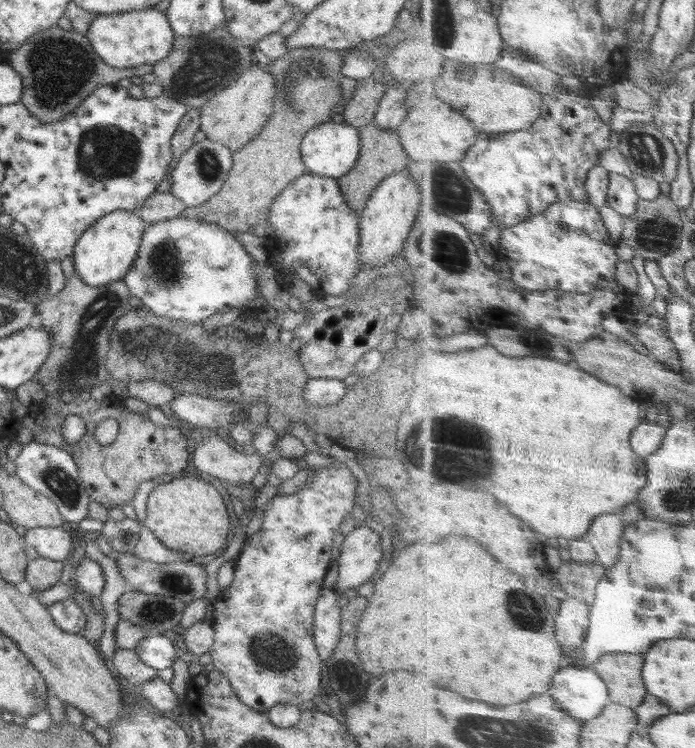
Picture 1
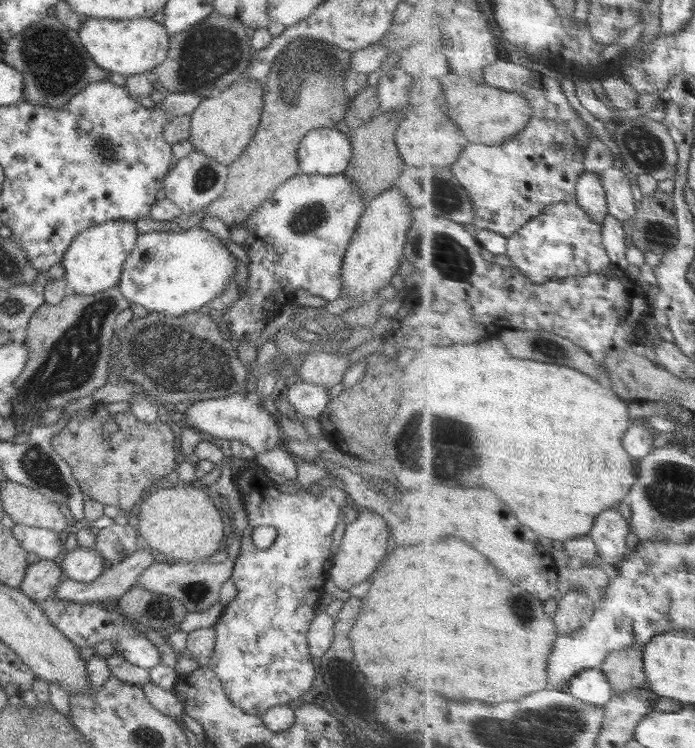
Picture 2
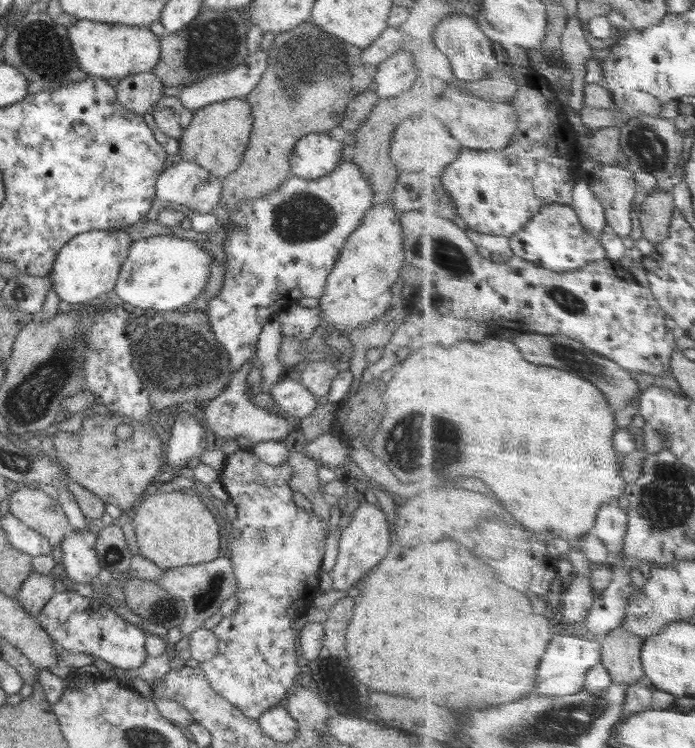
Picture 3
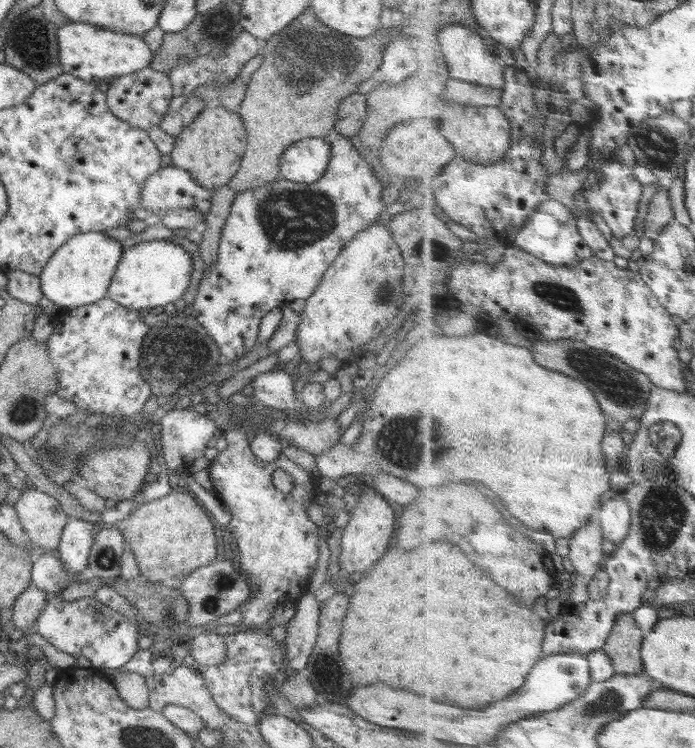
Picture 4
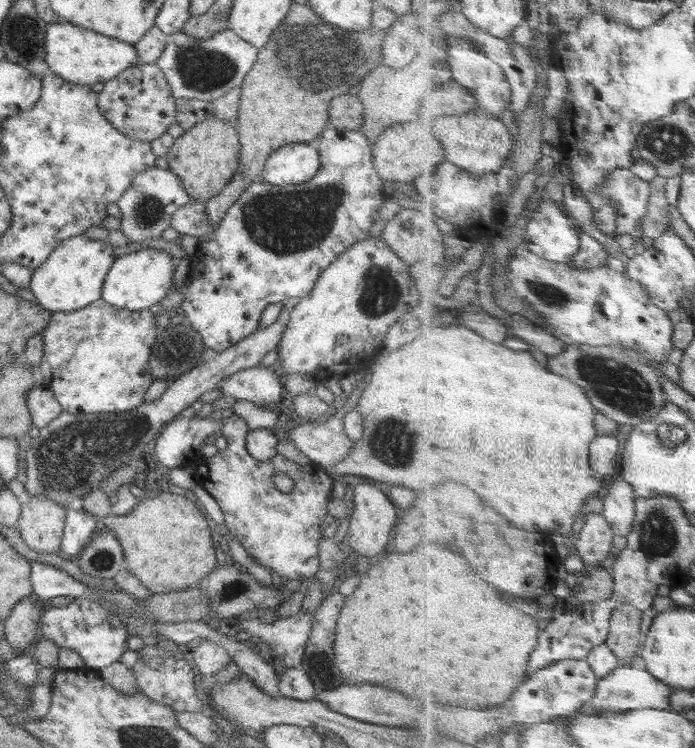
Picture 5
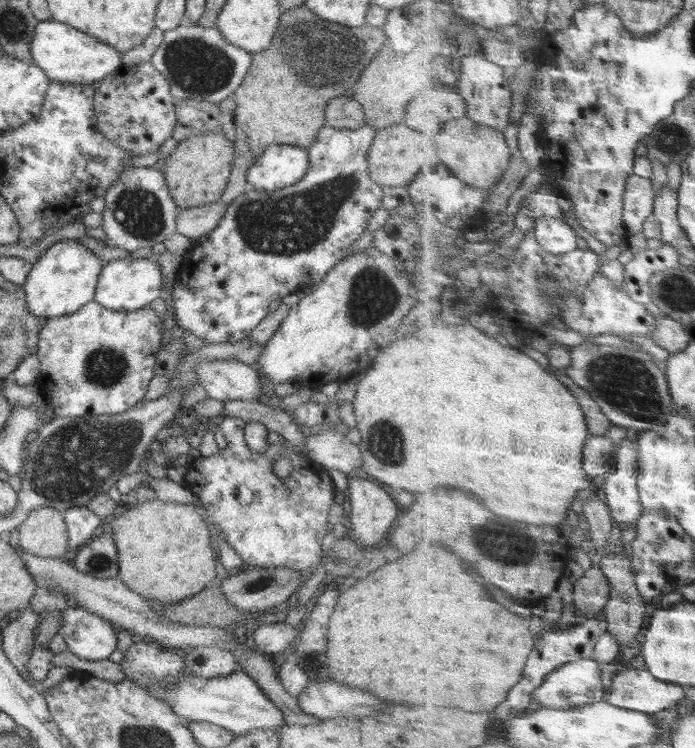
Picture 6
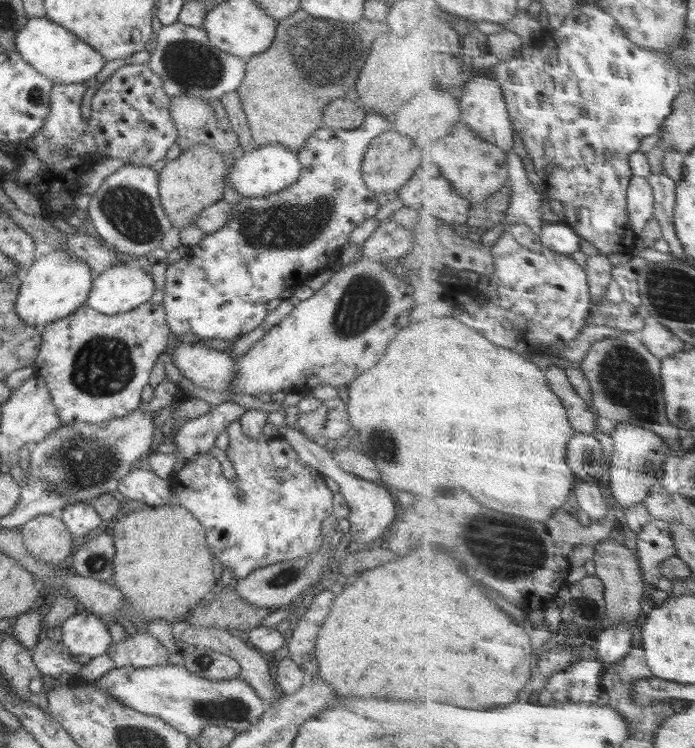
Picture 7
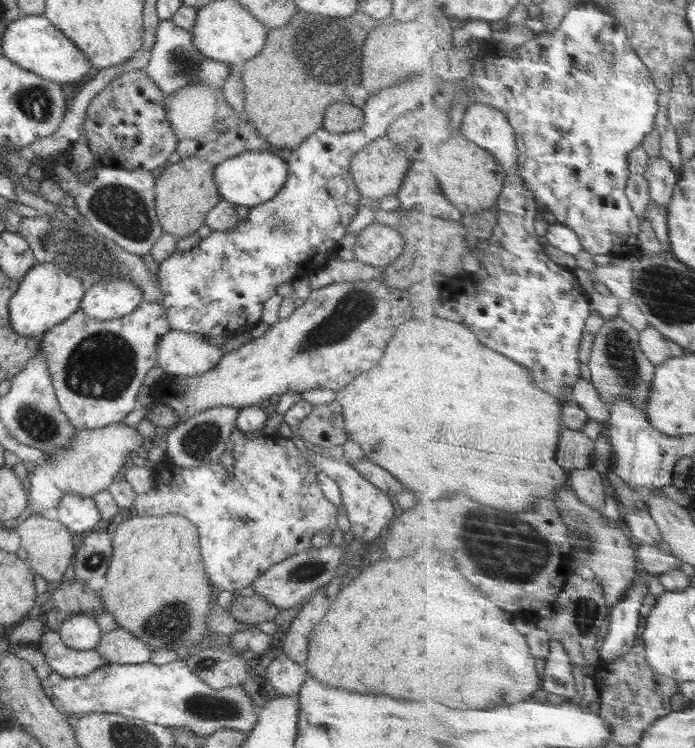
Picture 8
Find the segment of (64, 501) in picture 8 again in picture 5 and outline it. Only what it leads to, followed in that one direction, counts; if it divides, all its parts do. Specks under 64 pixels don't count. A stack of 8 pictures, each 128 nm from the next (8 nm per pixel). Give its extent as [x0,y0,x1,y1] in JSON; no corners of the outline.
[60,508,98,559]

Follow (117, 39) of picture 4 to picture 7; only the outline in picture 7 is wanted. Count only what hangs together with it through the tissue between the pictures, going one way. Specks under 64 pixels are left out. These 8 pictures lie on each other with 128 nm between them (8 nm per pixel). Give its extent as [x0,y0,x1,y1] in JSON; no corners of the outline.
[16,17,106,85]

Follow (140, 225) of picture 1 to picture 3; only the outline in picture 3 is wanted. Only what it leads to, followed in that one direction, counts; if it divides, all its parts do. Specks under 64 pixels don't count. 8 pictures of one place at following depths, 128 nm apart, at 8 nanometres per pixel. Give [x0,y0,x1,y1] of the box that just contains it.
[49,229,131,304]

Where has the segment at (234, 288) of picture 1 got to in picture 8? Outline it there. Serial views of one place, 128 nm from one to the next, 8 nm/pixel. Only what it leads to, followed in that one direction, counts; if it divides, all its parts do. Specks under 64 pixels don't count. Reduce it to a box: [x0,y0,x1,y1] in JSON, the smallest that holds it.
[80,278,142,320]

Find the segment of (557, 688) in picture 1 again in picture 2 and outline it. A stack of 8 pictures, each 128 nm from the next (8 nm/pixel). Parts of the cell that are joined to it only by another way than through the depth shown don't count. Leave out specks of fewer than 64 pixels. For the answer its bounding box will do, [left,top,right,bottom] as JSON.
[563,668,617,706]

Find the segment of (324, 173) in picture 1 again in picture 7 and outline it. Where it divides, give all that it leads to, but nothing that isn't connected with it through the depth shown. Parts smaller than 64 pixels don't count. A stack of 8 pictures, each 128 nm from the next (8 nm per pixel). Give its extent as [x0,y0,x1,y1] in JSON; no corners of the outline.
[228,144,302,198]

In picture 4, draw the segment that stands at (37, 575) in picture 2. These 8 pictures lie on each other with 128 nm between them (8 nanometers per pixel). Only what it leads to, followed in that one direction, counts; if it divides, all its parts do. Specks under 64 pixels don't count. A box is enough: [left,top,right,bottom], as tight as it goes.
[9,584,49,633]

